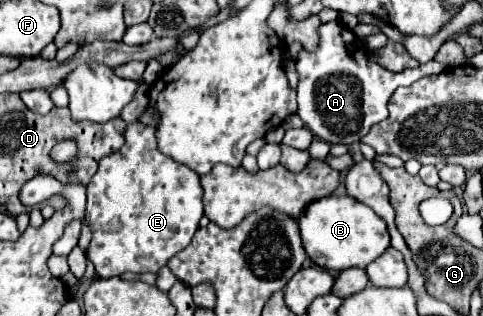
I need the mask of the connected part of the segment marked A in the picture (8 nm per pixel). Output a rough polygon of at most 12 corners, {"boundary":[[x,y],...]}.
{"boundary":[[339,21],[299,51],[303,123],[353,145],[387,119],[399,85],[443,63],[393,73]]}

